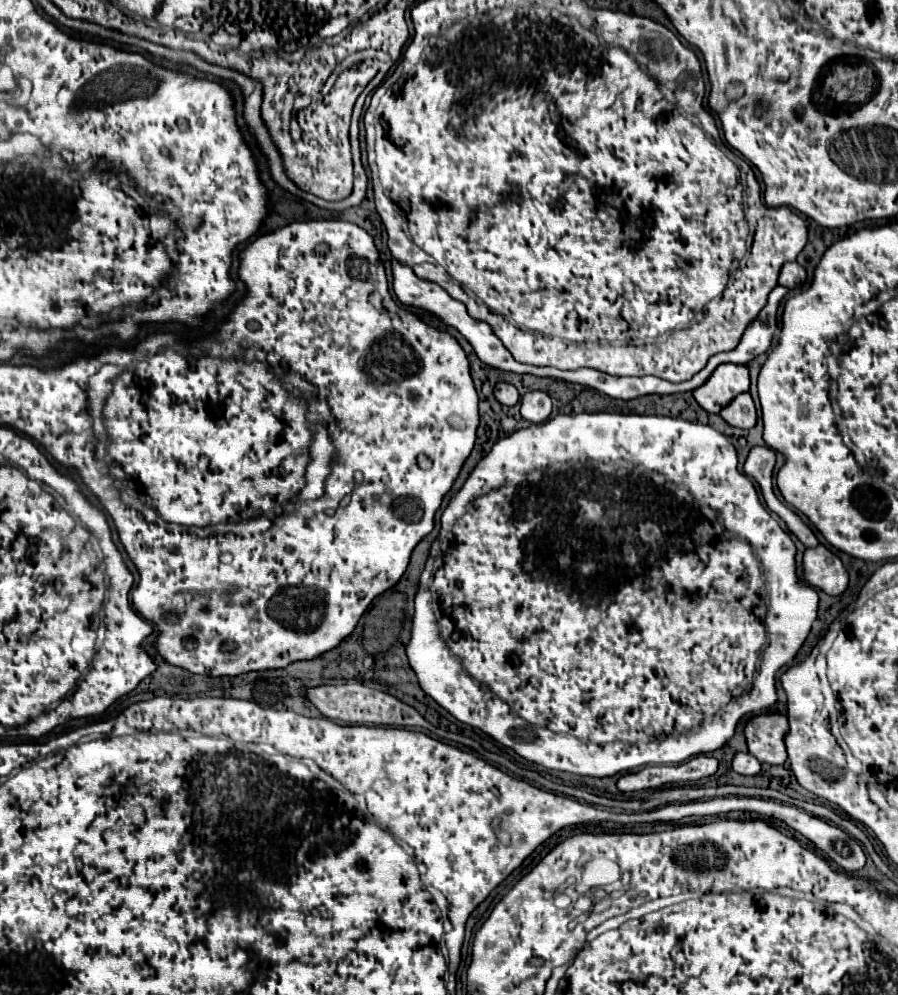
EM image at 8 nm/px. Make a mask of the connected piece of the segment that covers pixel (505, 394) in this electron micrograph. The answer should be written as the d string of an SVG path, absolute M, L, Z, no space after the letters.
M498 382L498 384L494 386L494 396L496 396L496 400L498 400L500 404L504 404L504 406L514 406L514 404L518 402L518 398L520 398L516 386L512 386L512 384L508 384L508 382Z

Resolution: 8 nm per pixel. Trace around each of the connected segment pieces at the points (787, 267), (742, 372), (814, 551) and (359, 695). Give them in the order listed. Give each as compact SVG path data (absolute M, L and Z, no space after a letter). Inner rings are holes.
M788 262L782 266L782 272L780 272L780 278L778 278L778 284L788 288L788 290L798 290L802 288L806 282L806 270L798 264L798 262Z
M720 364L720 368L692 394L706 412L718 414L738 394L748 392L748 388L750 376L744 364Z
M824 544L816 548L806 548L804 552L802 582L824 590L830 596L838 596L848 588L848 572L842 566L840 558L828 550Z
M354 680L350 684L340 684L340 686L322 684L322 686L314 686L314 688L306 688L304 698L310 700L326 718L330 718L334 722L370 724L370 726L396 726L396 728L420 728L420 730L426 730L430 734L438 736L438 728L432 726L428 720L424 720L416 708L400 702L392 694L386 694L386 692L380 692L380 690L370 690L368 686L354 682Z

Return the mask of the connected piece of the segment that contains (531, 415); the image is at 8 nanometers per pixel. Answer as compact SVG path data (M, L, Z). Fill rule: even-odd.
M528 392L522 396L520 414L524 420L540 424L550 416L550 412L552 412L552 402L546 392Z

